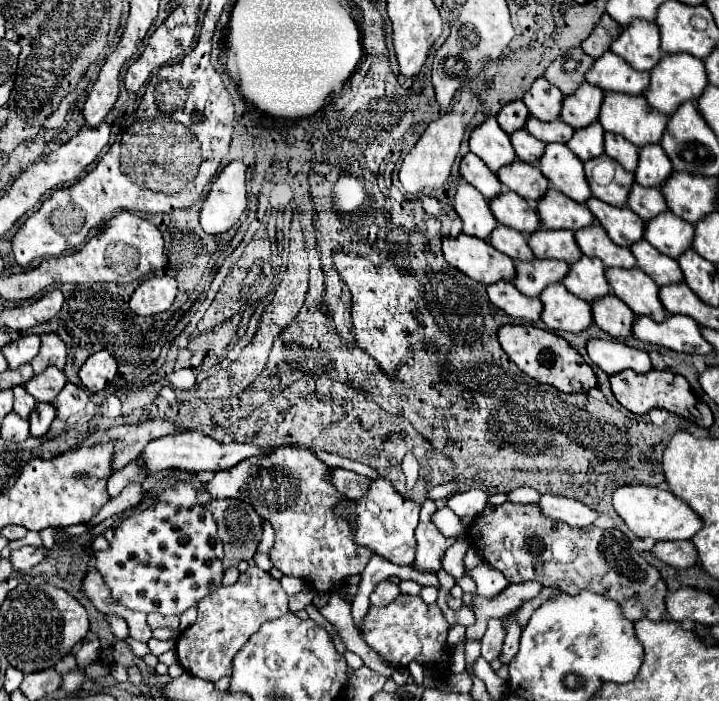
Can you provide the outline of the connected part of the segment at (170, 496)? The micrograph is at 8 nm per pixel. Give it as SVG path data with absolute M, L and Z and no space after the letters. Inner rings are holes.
M175 482L163 490L163 496L153 504L143 504L131 508L127 518L115 530L115 538L105 552L95 552L97 570L111 588L111 596L123 602L131 610L139 612L159 612L163 616L183 614L187 608L195 606L203 596L219 590L223 578L223 542L217 538L217 528L213 516L197 502L197 494L191 484Z

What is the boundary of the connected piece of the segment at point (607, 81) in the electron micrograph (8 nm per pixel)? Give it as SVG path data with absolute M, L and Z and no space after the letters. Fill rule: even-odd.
M605 52L595 58L595 64L585 74L585 80L599 86L607 92L625 92L625 94L641 94L649 84L649 72L637 72L621 56L613 52Z

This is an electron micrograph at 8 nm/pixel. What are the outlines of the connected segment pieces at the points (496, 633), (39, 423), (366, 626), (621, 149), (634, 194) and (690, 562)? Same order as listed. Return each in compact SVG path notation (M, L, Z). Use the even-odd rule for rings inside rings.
M489 620L487 622L487 632L481 640L481 656L491 662L495 660L499 654L501 654L501 648L503 648L503 640L505 640L505 632L503 632L503 626L499 624L499 620Z
M39 402L37 408L29 414L31 436L43 436L43 434L49 430L53 418L55 418L55 408L53 408L53 404Z
M399 594L391 604L383 608L377 608L377 606L369 608L367 616L363 618L361 636L379 656L385 658L385 662L389 662L389 666L403 670L409 666L409 662L415 660L419 664L435 668L439 678L443 678L445 664L451 658L451 652L445 646L447 628L449 624L437 604L429 606L421 600L421 596Z
M605 132L605 154L613 160L617 160L627 172L635 172L639 148L631 144L629 140L623 140L623 136L615 136L611 132Z
M637 182L631 184L631 192L627 196L627 206L643 220L651 220L651 216L657 216L659 212L667 210L667 204L665 204L659 188L645 188Z
M691 540L657 542L653 548L653 556L675 568L689 568L697 564L697 550Z

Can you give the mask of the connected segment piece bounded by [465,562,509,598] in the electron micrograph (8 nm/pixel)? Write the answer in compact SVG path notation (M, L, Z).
M481 562L479 566L465 570L465 574L475 580L477 594L483 598L495 598L509 586L509 580L487 562Z

